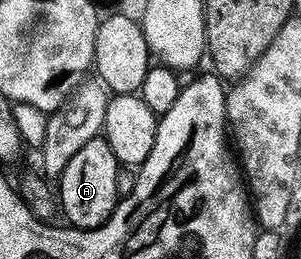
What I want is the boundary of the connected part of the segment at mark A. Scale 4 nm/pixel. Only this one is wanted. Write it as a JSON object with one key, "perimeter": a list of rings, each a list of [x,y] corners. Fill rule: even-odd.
{"perimeter":[[[103,135],[90,139],[75,152],[58,180],[59,208],[63,216],[68,216],[67,224],[71,228],[96,229],[106,223],[108,216],[116,209],[119,170],[114,151],[110,151],[110,143]]]}

